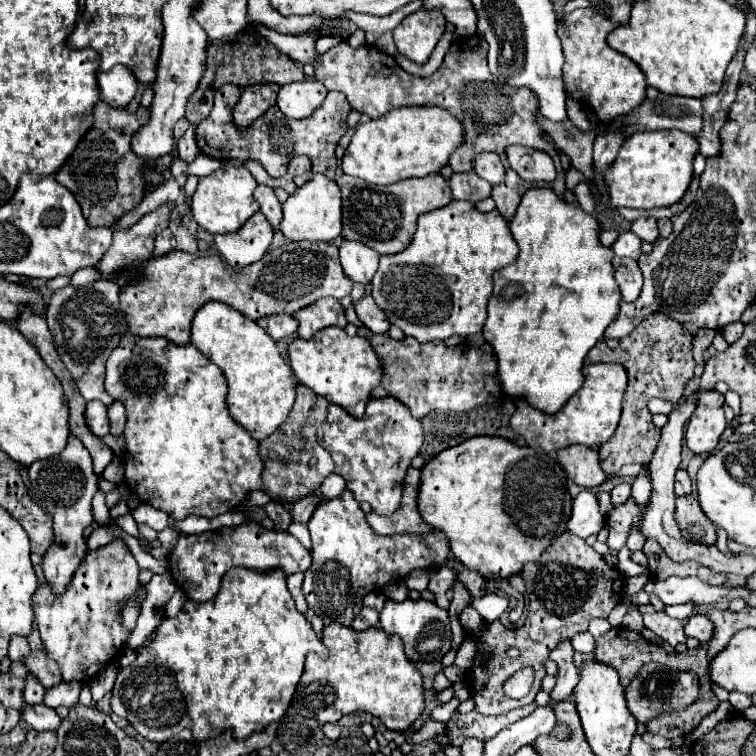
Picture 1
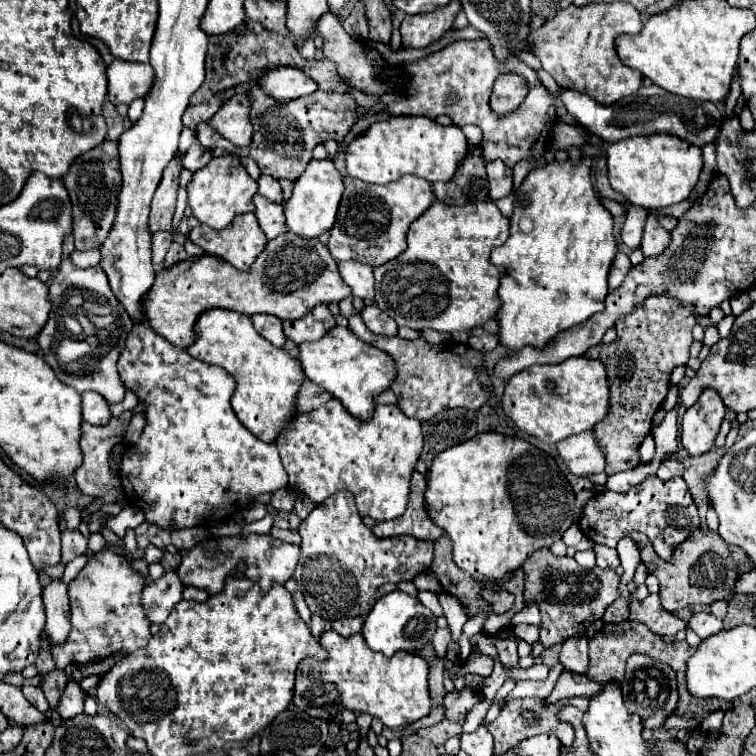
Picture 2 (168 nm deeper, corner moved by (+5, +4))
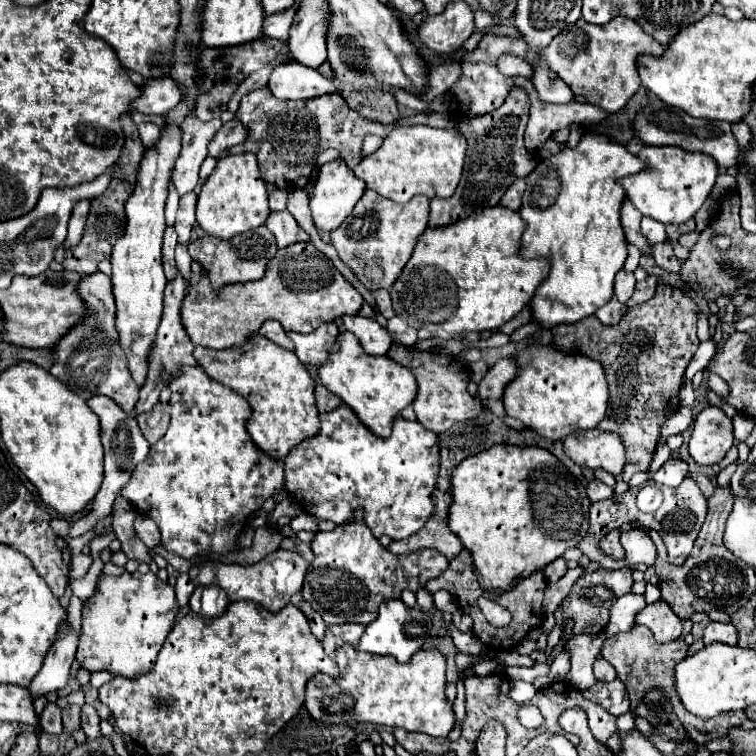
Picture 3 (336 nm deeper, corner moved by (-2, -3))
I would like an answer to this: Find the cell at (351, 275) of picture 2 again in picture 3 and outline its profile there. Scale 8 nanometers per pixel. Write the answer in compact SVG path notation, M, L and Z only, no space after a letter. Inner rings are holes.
M381 289L381 291L371 291L373 299L375 299L375 305L379 309L379 313L385 317L385 319L391 319L395 317L395 311L391 307L391 297L389 297L389 291L387 289Z

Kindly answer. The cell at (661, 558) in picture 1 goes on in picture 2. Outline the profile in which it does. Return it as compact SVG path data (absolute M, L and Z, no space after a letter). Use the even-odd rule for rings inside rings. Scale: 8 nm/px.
M696 528L692 532L692 536L686 538L678 546L678 556L674 556L674 560L670 560L670 562L664 562L654 552L646 534L630 532L628 536L640 544L642 562L646 564L648 572L652 572L658 578L660 600L668 612L676 612L676 610L682 610L682 608L692 606L692 604L712 604L716 600L728 602L730 596L734 594L732 590L734 590L736 580L738 580L738 572L736 572L738 564L730 556L730 548L726 546L724 540L720 540L718 534L704 530L704 528Z

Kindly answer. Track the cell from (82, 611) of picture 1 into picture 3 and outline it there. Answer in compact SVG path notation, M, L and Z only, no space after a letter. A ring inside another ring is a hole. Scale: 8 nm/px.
M101 573L95 593L83 603L81 635L75 659L87 671L109 671L113 675L137 677L151 671L173 619L179 611L175 591L155 573L123 573L119 577Z

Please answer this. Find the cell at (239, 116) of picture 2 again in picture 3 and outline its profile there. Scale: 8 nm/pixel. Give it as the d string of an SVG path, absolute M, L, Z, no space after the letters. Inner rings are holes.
M233 117L231 121L227 121L227 123L221 125L221 129L217 131L217 135L209 143L209 155L219 157L221 151L225 151L225 149L229 149L233 145L243 143L249 137L247 133L249 131L245 131L245 125L237 117Z

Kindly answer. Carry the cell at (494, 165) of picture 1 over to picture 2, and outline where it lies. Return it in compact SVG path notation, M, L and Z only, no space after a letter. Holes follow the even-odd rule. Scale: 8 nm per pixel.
M502 160L488 162L486 168L488 168L488 182L490 182L490 198L498 200L508 196L514 188L512 170Z

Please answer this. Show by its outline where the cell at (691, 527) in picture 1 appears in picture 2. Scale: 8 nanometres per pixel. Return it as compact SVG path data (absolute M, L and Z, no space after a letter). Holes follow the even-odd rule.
M652 476L650 480L644 480L644 484L634 486L624 494L610 490L596 492L586 502L580 516L580 530L594 544L616 548L618 540L626 536L626 532L638 530L652 540L656 554L666 562L672 558L674 546L686 540L686 536L690 536L694 528L698 528L698 510L682 478L662 482L656 476Z

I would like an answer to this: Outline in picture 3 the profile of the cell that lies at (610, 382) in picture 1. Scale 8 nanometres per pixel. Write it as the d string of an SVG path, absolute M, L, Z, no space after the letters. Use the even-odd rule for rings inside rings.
M539 345L523 349L517 355L517 361L519 361L519 375L507 385L503 395L503 405L509 417L519 419L525 427L537 431L541 437L551 441L561 441L567 435L575 435L585 429L595 429L601 423L601 419L607 413L607 401L609 401L609 387L601 363L581 353L565 355L555 347L539 347Z

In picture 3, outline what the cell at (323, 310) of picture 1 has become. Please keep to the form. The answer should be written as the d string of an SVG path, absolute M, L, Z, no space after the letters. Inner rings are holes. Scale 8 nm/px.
M325 323L311 333L301 333L301 335L287 333L287 335L295 343L295 355L299 357L299 361L319 367L327 359L327 351L335 343L339 329L335 323Z

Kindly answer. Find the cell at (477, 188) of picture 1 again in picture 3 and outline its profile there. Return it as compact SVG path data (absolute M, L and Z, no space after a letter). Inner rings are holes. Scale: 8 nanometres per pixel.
M513 87L505 103L493 113L487 113L479 119L455 121L457 129L461 129L461 133L465 135L469 143L467 159L463 165L463 177L453 197L431 201L431 215L429 215L431 227L449 225L449 223L469 217L475 211L497 205L505 189L517 177L525 179L531 173L531 169L535 167L535 159L533 155L527 153L523 145L523 131L527 125L527 117L529 117L529 93L523 87Z

